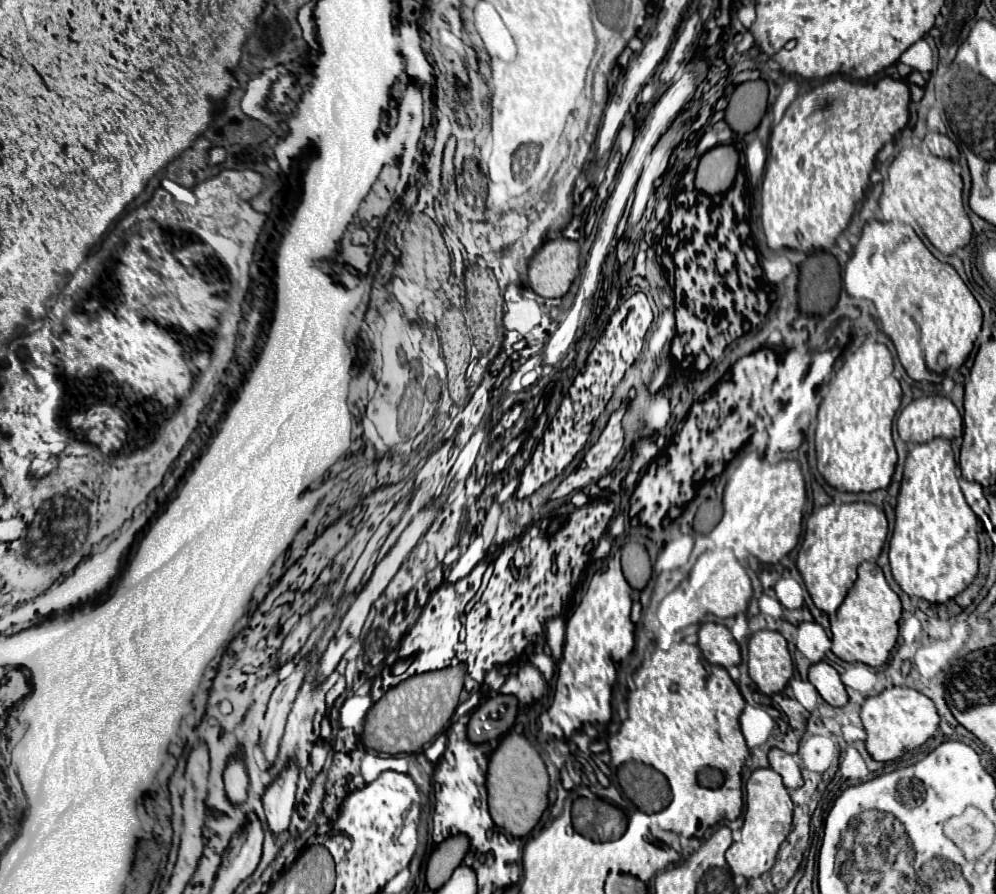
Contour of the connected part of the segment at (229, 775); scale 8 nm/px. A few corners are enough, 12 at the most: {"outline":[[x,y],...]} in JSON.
{"outline":[[239,757],[225,769],[227,799],[239,805],[247,799],[245,765]]}

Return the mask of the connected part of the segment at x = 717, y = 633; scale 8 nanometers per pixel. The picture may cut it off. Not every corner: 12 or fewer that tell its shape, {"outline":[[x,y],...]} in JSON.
{"outline":[[719,623],[699,629],[699,649],[709,663],[739,665],[731,631]]}

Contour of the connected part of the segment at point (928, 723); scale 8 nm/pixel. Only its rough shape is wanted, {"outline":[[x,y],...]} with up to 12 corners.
{"outline":[[909,687],[867,697],[861,721],[875,761],[893,761],[939,727]]}

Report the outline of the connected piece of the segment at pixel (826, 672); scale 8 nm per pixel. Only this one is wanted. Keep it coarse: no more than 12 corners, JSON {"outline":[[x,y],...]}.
{"outline":[[825,661],[811,665],[809,681],[835,707],[849,701],[839,673]]}

